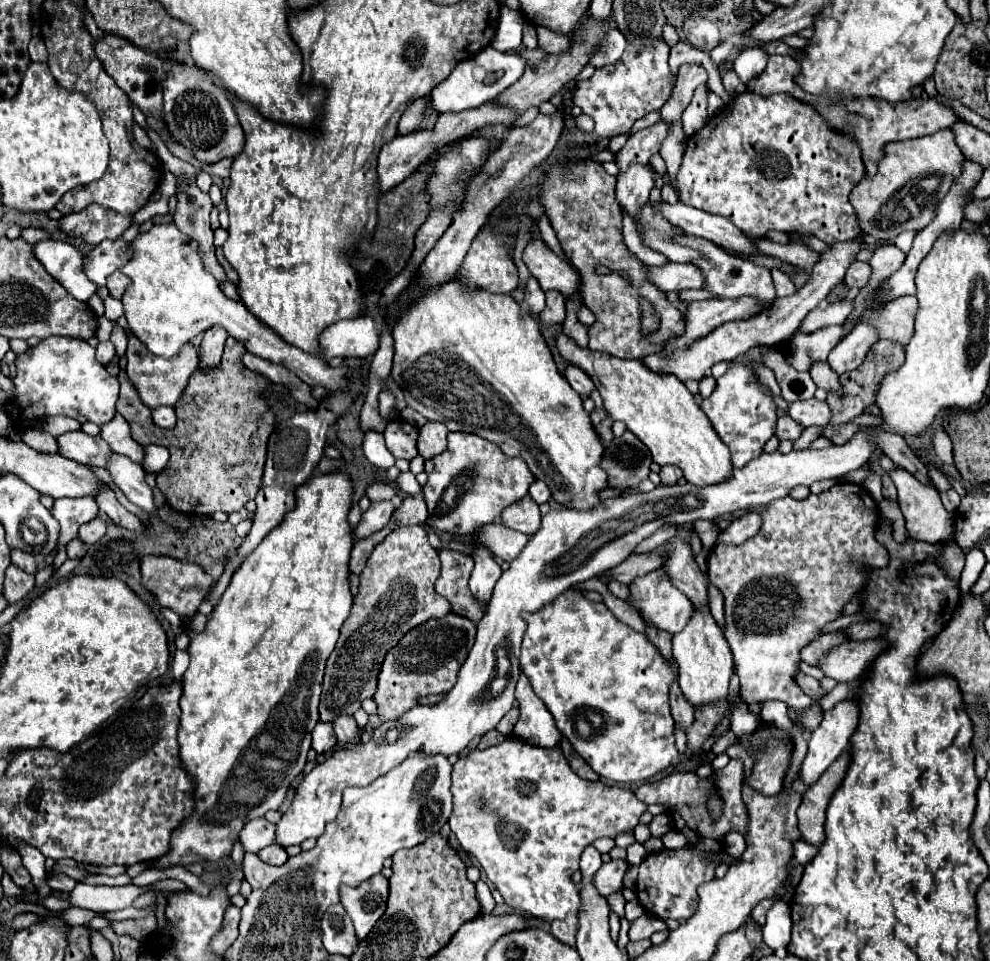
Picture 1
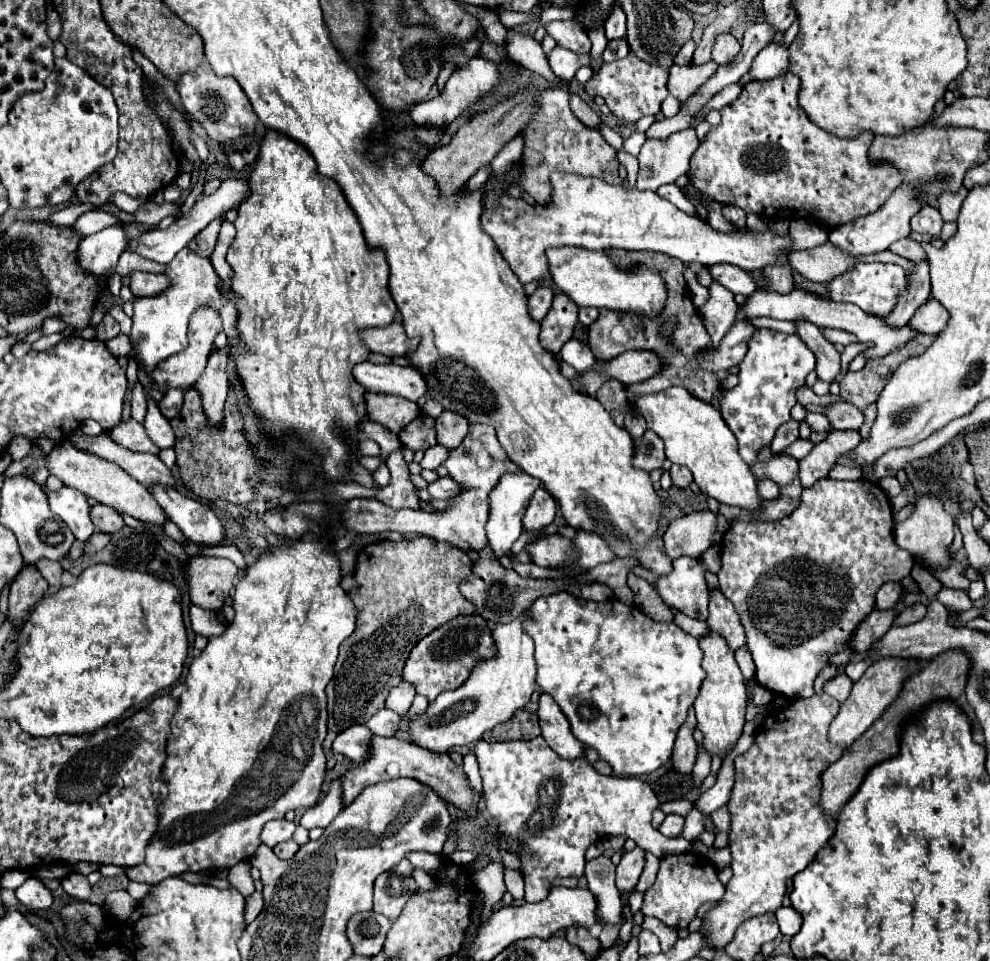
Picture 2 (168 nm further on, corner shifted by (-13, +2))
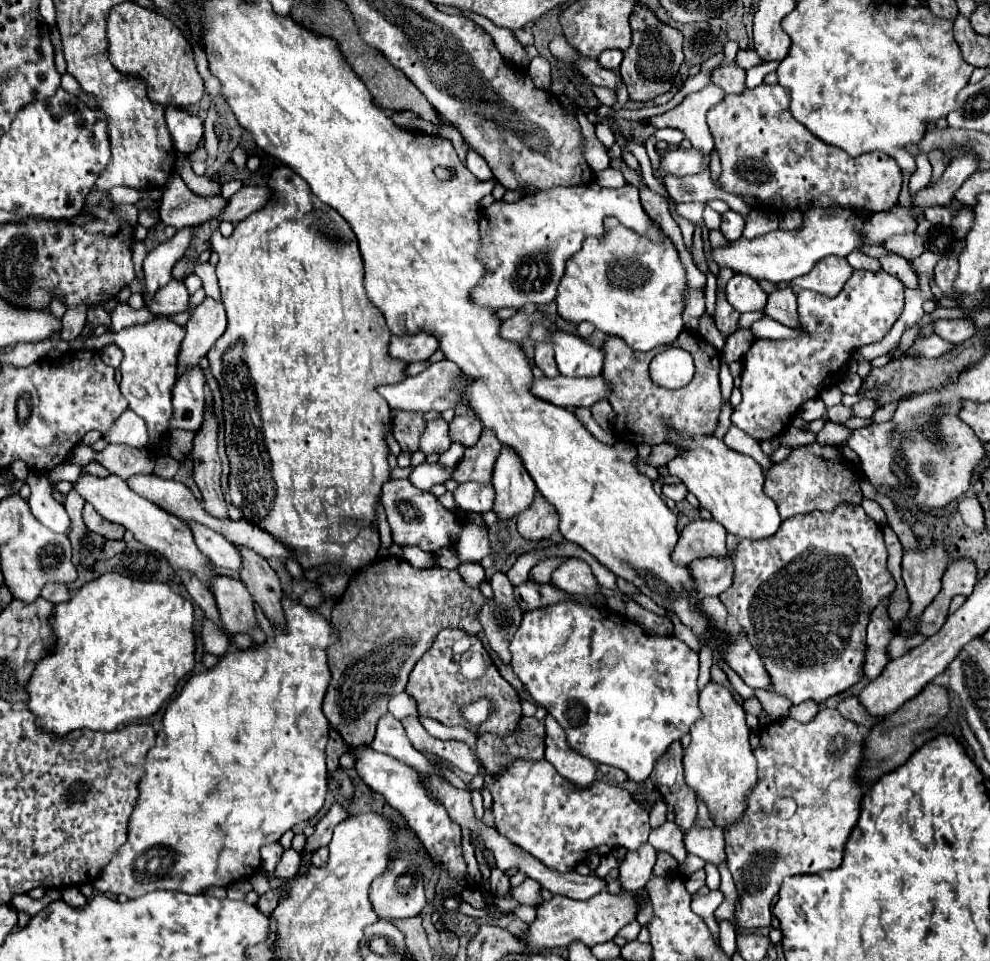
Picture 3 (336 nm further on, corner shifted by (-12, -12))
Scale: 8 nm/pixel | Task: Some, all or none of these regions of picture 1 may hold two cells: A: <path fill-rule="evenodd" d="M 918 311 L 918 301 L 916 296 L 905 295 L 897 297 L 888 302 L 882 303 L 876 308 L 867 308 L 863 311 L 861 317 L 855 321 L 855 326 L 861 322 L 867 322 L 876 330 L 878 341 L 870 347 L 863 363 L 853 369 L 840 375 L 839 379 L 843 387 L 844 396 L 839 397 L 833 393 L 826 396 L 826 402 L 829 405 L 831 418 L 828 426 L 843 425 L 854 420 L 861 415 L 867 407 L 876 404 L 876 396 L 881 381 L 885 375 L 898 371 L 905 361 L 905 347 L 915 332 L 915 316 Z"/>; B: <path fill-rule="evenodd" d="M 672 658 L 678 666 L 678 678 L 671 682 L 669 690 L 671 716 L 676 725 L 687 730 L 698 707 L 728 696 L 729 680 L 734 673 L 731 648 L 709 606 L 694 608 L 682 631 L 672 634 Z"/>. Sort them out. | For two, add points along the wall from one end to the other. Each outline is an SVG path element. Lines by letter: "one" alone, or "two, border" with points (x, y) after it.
A: two, border (878, 340), (889, 340), (899, 343), (904, 347)
B: two, border (677, 679), (681, 693), (695, 710)

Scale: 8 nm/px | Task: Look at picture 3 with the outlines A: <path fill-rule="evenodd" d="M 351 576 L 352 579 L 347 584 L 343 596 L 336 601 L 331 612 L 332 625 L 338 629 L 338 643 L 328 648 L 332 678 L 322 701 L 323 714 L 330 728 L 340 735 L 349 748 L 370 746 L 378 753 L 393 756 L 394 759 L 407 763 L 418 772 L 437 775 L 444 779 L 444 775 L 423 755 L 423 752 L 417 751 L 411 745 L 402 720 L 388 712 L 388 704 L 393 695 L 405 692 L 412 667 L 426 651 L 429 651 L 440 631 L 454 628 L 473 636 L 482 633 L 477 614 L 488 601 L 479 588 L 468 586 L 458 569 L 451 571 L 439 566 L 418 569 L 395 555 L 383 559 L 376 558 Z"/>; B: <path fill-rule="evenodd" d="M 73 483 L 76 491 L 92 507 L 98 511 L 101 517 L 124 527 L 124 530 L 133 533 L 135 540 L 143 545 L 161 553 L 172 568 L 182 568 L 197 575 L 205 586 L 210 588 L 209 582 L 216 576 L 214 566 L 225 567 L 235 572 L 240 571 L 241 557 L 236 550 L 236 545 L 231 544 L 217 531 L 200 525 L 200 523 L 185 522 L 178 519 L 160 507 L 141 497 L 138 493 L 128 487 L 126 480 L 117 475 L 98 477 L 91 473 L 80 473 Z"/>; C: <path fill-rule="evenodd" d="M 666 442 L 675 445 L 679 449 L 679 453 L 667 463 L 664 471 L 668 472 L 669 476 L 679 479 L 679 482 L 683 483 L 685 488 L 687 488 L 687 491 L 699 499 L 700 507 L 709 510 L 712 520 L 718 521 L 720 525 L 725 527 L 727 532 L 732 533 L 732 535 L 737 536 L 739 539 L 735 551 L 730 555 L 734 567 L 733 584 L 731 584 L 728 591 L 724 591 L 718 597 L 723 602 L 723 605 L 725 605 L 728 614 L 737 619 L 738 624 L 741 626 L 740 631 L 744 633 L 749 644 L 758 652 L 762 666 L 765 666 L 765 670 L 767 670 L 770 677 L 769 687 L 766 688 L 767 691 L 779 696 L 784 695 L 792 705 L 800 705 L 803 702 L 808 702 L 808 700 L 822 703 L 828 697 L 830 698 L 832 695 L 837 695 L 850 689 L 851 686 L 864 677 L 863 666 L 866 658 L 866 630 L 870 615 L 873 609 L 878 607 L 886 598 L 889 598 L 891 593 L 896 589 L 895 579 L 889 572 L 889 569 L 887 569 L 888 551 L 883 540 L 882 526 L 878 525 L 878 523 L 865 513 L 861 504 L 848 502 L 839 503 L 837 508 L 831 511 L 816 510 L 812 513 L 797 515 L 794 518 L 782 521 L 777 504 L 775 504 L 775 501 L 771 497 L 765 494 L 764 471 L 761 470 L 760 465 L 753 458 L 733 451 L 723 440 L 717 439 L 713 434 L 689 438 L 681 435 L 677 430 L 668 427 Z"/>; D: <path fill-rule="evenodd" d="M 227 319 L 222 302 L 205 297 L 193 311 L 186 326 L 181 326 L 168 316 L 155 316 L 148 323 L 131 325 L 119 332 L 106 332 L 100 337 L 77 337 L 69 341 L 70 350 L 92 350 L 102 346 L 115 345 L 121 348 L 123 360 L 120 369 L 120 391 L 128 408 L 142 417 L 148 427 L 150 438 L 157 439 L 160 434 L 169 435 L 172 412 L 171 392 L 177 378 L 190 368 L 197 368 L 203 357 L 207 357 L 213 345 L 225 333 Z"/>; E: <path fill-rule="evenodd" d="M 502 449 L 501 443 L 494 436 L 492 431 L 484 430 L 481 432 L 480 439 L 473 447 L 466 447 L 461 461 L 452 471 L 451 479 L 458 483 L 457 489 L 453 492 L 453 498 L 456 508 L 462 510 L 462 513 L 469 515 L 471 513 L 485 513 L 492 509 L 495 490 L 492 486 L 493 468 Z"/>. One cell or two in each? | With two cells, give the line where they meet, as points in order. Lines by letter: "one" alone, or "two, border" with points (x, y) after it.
A: two, border (387, 711), (377, 721), (374, 737), (369, 743), (370, 745)
B: two, border (187, 522), (186, 525), (190, 530), (194, 544), (213, 566)
C: two, border (782, 521), (772, 535), (758, 539), (743, 537), (739, 539)
D: two, border (186, 326), (177, 355), (176, 374), (178, 376)
E: two, border (458, 484), (467, 481), (491, 484)

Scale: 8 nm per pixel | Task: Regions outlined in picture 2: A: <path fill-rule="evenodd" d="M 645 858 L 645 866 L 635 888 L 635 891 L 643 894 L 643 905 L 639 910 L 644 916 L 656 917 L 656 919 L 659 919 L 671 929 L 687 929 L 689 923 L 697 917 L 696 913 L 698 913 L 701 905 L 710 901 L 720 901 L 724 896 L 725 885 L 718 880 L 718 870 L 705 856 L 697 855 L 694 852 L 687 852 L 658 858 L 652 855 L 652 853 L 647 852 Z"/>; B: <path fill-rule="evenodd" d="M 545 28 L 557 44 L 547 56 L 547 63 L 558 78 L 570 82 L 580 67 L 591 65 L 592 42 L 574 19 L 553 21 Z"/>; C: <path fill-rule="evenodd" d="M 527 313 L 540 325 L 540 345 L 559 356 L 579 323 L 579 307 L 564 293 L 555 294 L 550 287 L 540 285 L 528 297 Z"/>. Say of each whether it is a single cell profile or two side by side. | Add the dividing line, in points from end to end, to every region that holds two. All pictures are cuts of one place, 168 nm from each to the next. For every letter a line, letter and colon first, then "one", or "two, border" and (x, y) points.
A: two, border (660, 858), (654, 881), (645, 891), (645, 894)
B: two, border (557, 46), (562, 46), (577, 54), (588, 54)
C: two, border (555, 294), (547, 313), (539, 323)

